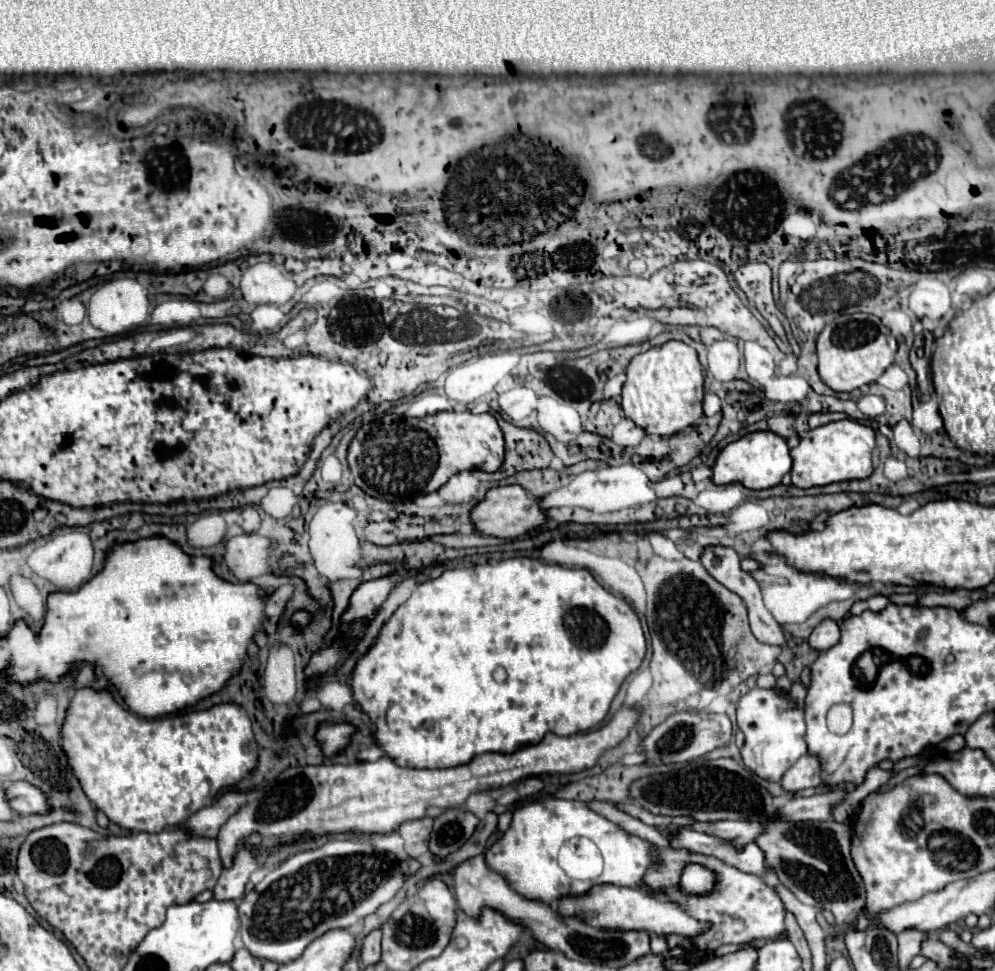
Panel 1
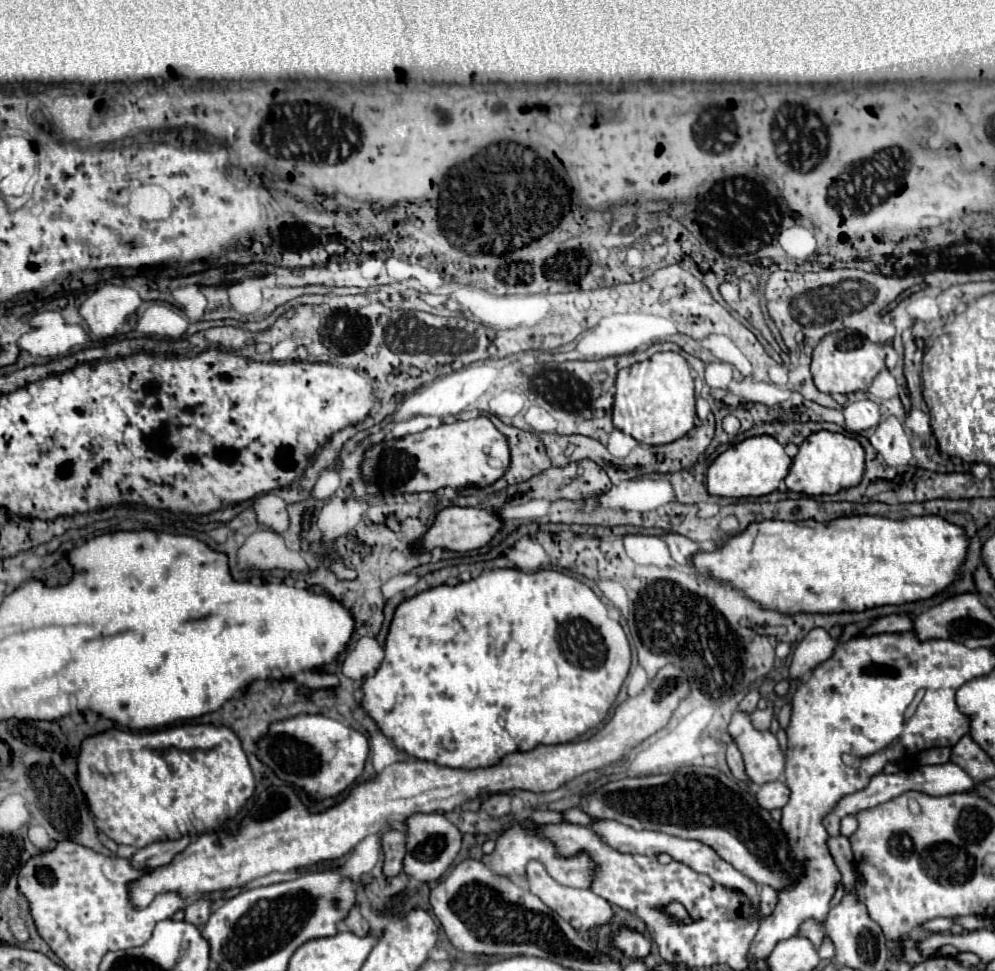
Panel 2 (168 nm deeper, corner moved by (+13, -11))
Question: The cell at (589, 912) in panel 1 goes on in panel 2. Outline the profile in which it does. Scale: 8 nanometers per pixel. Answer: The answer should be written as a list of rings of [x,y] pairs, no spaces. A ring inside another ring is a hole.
[[[529,861],[527,863],[527,881],[529,881],[529,889],[531,893],[535,893],[547,907],[551,907],[555,913],[559,913],[563,919],[567,919],[577,931],[585,931],[585,929],[593,929],[597,925],[603,925],[611,919],[613,911],[611,911],[611,905],[595,895],[593,891],[589,889],[575,889],[575,887],[565,887],[561,883],[557,883],[549,873],[547,869],[543,867],[543,863],[539,861]]]

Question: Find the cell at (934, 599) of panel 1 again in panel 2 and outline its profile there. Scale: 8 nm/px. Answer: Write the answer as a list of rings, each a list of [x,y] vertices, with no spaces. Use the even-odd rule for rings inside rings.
[[[887,615],[887,617],[879,617],[877,621],[873,621],[865,631],[861,631],[861,635],[879,635],[879,633],[903,633],[903,631],[911,631],[911,617],[907,615]]]

